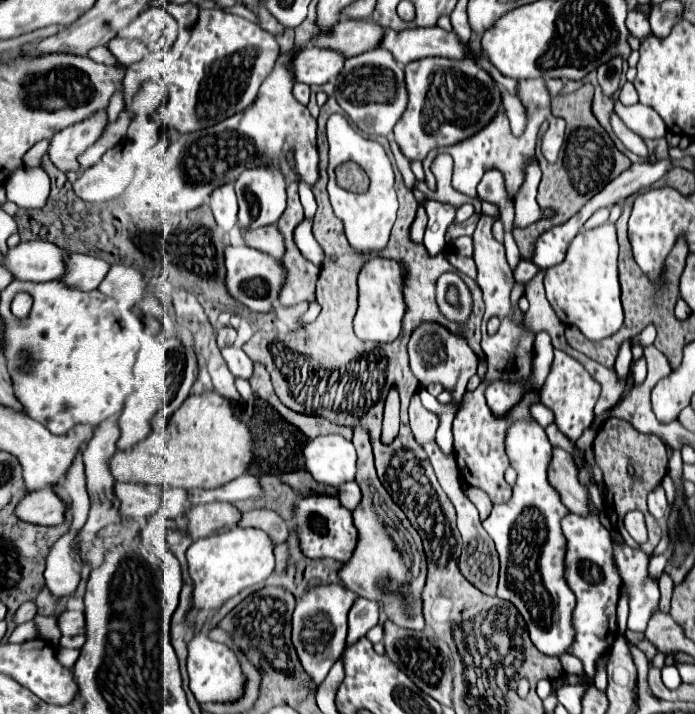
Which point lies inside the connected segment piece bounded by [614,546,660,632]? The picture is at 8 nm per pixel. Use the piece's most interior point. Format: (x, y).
(644, 594)

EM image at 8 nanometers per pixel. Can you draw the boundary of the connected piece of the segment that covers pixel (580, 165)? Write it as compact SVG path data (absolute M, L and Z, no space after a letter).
M584 84L582 88L578 88L576 92L572 92L568 96L552 98L552 116L562 116L566 120L566 146L556 164L548 164L540 152L536 152L536 158L542 168L542 182L538 188L538 204L544 210L546 208L554 210L556 214L552 218L542 218L526 228L514 226L512 236L522 252L522 258L526 258L526 260L532 258L534 244L542 232L572 218L576 212L580 212L580 208L596 192L600 192L600 188L604 184L608 184L608 180L616 178L620 172L624 172L624 168L630 166L630 160L614 146L608 132L596 120L596 116L592 112L592 94L594 94L592 84Z

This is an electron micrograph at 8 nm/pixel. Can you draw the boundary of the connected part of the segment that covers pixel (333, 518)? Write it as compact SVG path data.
M311 495L298 500L296 518L300 546L308 558L334 558L338 562L348 562L352 558L358 544L358 530L352 512L344 508L336 496Z

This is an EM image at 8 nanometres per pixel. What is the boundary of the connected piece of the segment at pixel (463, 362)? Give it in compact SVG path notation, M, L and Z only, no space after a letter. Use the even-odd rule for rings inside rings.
M424 322L420 328L414 330L410 342L408 342L408 354L410 354L410 368L418 380L430 380L440 382L450 394L452 404L460 404L468 380L476 374L478 358L472 352L472 348L466 344L462 336L450 334L444 326L434 322Z

